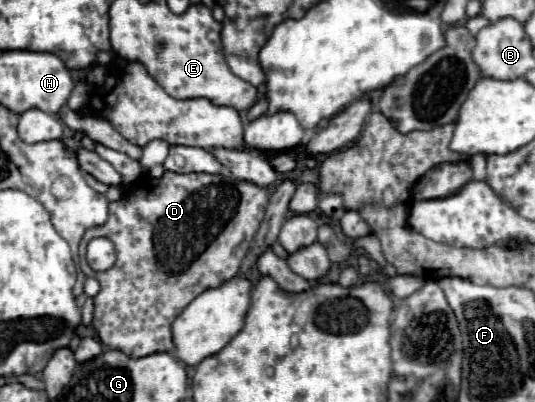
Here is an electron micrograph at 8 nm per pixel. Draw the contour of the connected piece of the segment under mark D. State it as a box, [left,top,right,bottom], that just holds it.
[80,171,270,357]

